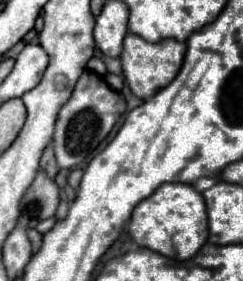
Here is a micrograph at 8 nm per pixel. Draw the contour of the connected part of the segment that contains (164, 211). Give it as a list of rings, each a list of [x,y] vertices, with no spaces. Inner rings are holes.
[[[163,184],[153,196],[135,206],[127,230],[131,238],[143,248],[173,260],[189,260],[207,242],[209,230],[205,200],[191,184]]]

